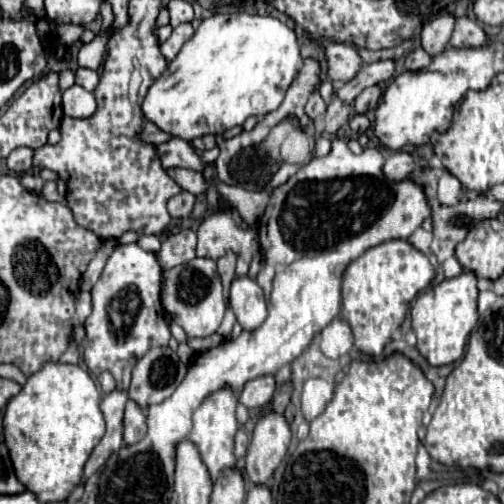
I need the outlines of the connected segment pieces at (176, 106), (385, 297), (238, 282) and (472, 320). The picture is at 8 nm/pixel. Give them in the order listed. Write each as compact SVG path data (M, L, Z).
M246 11L216 13L200 23L194 37L184 43L176 59L168 63L168 69L162 73L162 77L148 89L142 103L144 117L184 141L192 141L206 133L222 135L224 131L242 125L250 115L262 117L278 109L286 89L300 69L300 61L298 35L280 19L270 15L250 15Z
M406 239L384 241L370 247L352 261L342 281L342 317L354 333L354 345L368 355L380 355L392 333L402 325L410 301L426 289L434 279L434 267L422 251L414 249Z
M238 277L232 281L230 307L234 309L236 319L244 331L254 331L264 323L266 301L254 279Z
M462 271L458 277L444 279L438 287L420 293L412 305L412 331L418 337L418 351L430 365L452 365L464 355L470 331L478 321L478 287L472 271Z

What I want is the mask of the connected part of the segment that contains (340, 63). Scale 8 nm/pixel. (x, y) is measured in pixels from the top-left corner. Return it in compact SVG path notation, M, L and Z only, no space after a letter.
M328 43L326 45L328 59L328 77L332 81L350 81L362 67L362 59L358 49L350 43Z

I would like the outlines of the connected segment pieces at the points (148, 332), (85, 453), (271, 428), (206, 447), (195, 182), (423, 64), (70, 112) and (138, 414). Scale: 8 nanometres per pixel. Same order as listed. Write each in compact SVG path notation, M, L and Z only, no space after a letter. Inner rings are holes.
M130 243L114 249L98 283L92 287L94 309L84 323L84 361L94 375L110 371L116 379L118 391L128 389L130 373L138 359L142 359L152 347L166 347L172 337L160 303L160 285L162 269L156 255Z
M44 363L32 373L18 395L14 395L4 411L4 443L10 451L10 459L18 481L40 501L64 501L80 485L80 473L88 461L92 449L104 435L104 417L100 413L100 393L92 377L78 365L68 363Z
M264 413L252 433L246 455L246 477L252 483L266 483L272 471L280 465L292 439L290 425L282 413Z
M222 387L210 393L202 401L202 405L194 411L194 427L190 431L190 439L198 445L202 461L206 463L212 479L216 479L222 469L236 467L236 457L234 457L234 435L238 431L238 421L234 415L236 405L238 405L238 393L232 387Z
M168 169L168 175L184 189L196 195L204 195L208 189L208 181L204 179L204 175L200 171L192 171L192 169Z
M418 47L412 53L408 53L404 67L406 67L406 71L420 71L420 69L426 69L430 65L430 61L432 61L432 57L428 53L424 53L422 47Z
M72 85L62 93L62 109L68 117L90 117L96 111L96 99L80 85Z
M134 401L126 403L122 425L124 425L124 443L126 445L134 445L144 437L144 433L146 433L146 415Z

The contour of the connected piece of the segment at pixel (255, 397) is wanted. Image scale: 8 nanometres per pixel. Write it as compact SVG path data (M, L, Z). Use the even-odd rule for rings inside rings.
M262 375L252 381L248 381L240 393L240 403L246 405L248 409L262 409L270 403L272 395L276 391L276 383L272 375Z

